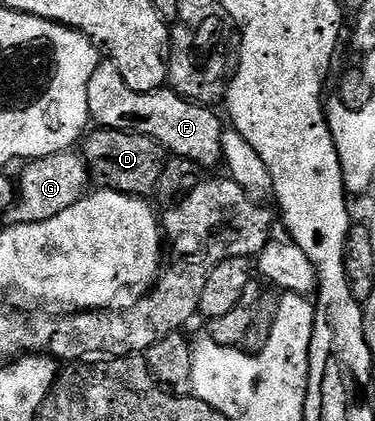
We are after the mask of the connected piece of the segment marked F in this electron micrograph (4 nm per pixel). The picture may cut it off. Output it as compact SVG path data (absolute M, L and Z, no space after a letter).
M100 61L97 69L93 71L93 77L89 79L89 113L100 128L108 131L131 131L134 135L148 135L150 139L157 140L163 146L164 152L181 159L192 159L204 169L217 165L219 167L223 158L222 135L225 123L223 124L211 111L214 110L210 106L182 99L178 93L170 89L137 93L129 89L129 85L125 85L125 77L121 77L119 70L109 61Z

